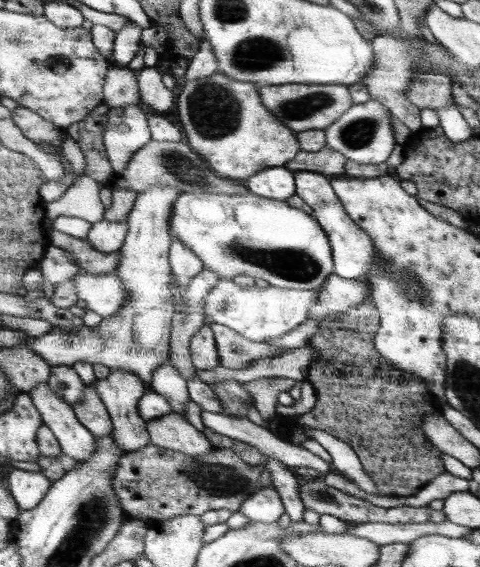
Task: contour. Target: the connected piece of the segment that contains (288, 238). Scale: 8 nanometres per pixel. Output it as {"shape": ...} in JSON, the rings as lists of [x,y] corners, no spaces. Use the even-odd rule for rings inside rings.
{"shape":[[[248,191],[244,196],[226,196],[226,194],[210,194],[207,192],[193,192],[182,193],[178,196],[177,204],[174,207],[173,219],[170,220],[170,233],[172,238],[175,236],[178,240],[184,241],[194,253],[200,257],[203,261],[205,268],[209,268],[219,274],[219,278],[224,280],[225,278],[234,278],[238,275],[248,275],[252,278],[262,278],[266,280],[270,285],[278,288],[298,289],[298,290],[312,290],[321,287],[328,276],[333,274],[333,251],[331,247],[331,241],[325,229],[317,222],[310,212],[304,212],[303,210],[288,206],[284,201],[271,200],[266,197],[258,196],[253,192]]]}

